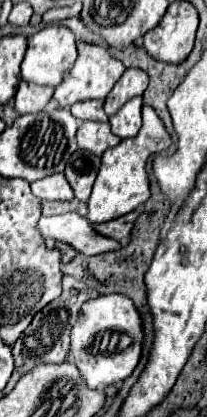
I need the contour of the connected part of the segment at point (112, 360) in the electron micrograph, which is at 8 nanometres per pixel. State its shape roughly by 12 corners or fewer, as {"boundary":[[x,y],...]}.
{"boundary":[[127,295],[83,303],[67,359],[89,389],[121,383],[141,355]]}

